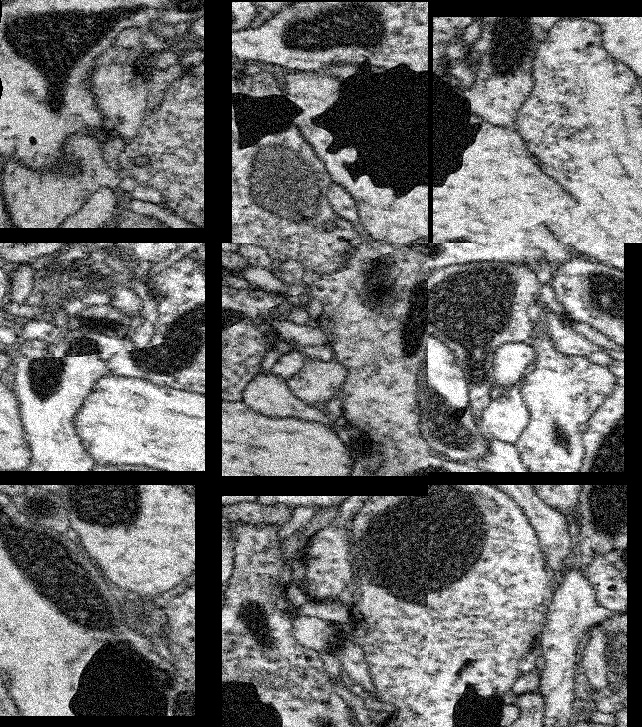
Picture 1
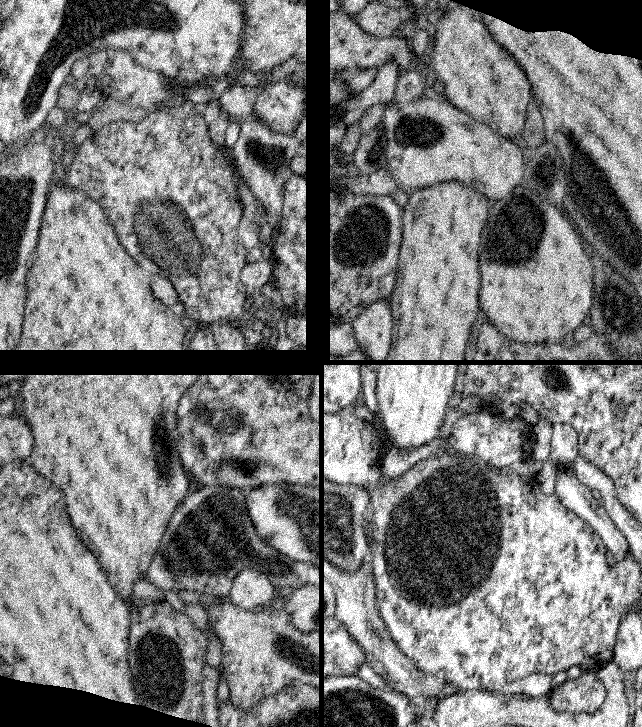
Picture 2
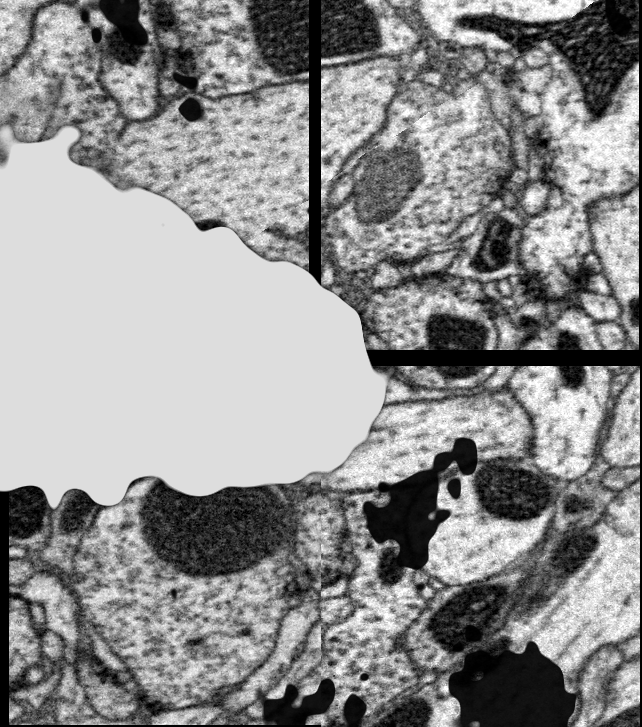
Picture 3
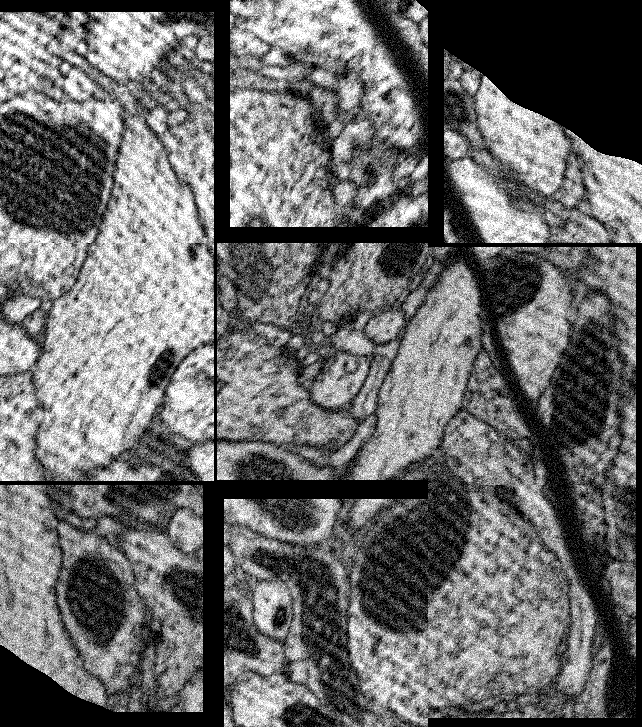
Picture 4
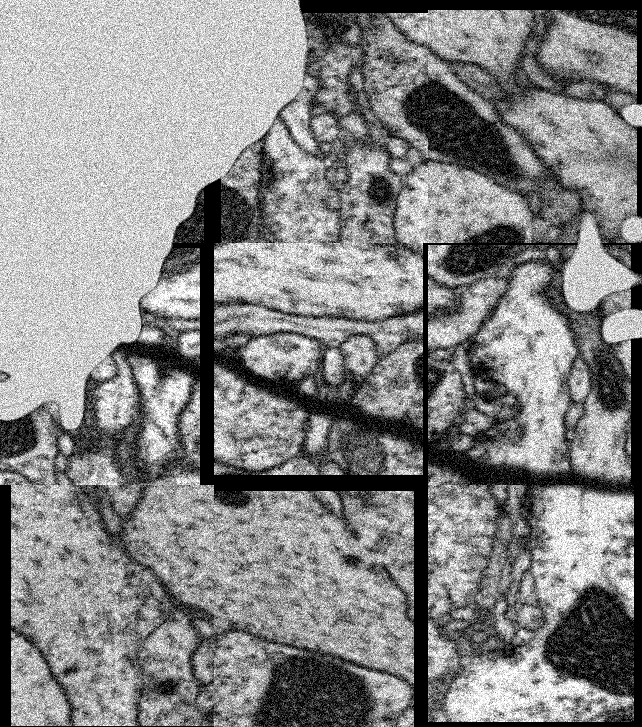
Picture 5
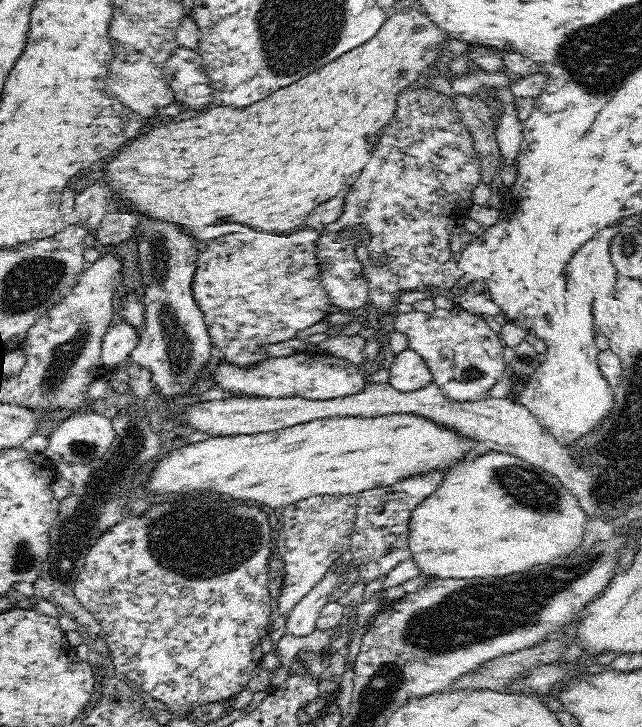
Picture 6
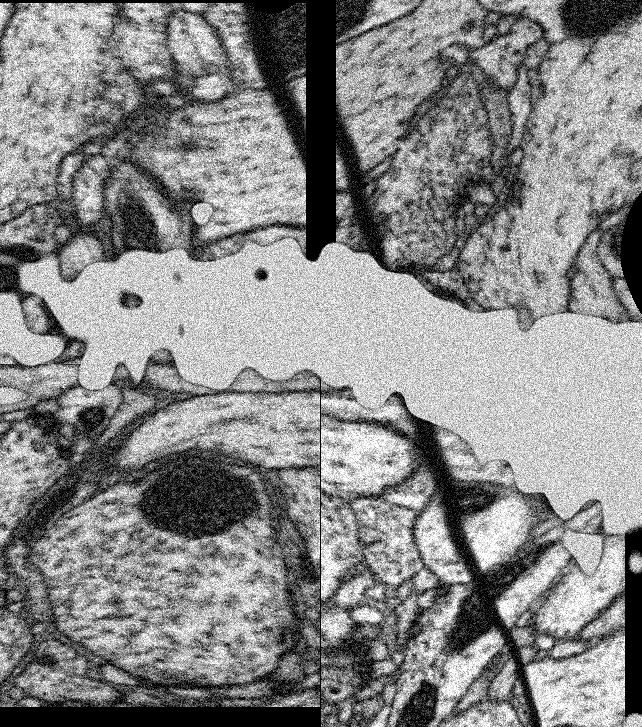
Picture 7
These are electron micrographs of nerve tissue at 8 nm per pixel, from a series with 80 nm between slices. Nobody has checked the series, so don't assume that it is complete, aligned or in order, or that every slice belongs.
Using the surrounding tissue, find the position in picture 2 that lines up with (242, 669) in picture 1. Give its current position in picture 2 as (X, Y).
(618, 390)

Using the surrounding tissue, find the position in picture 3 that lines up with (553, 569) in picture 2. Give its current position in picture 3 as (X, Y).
(217, 634)

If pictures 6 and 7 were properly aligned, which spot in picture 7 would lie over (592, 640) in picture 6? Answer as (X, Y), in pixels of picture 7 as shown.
(529, 635)

